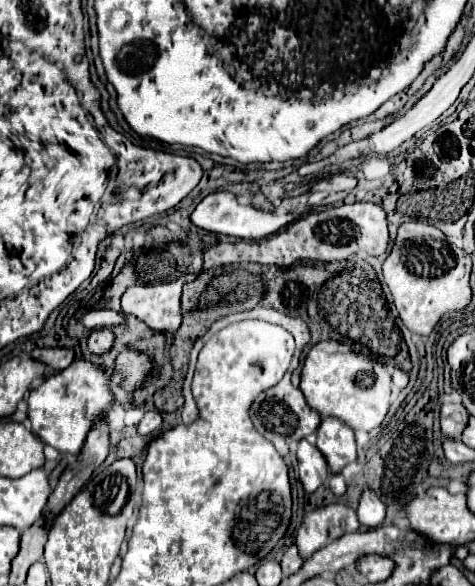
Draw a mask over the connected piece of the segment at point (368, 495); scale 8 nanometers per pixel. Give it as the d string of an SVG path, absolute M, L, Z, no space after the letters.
M371 488L361 492L357 516L359 516L359 522L363 526L369 526L369 528L377 528L383 522L383 518L385 518L385 504L379 500L379 496Z

